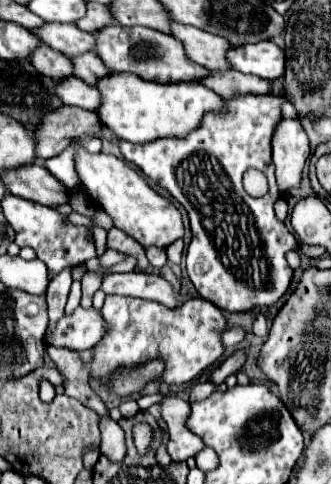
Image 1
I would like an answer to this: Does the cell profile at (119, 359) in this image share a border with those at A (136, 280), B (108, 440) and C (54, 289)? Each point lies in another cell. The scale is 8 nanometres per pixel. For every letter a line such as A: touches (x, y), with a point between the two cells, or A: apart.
A: touches (150, 299)
B: apart
C: apart

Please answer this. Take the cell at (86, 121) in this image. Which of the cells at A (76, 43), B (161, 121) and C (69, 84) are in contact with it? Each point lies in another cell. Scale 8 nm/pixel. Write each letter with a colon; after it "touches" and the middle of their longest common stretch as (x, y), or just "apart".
A: apart
B: touches (99, 120)
C: touches (78, 107)

